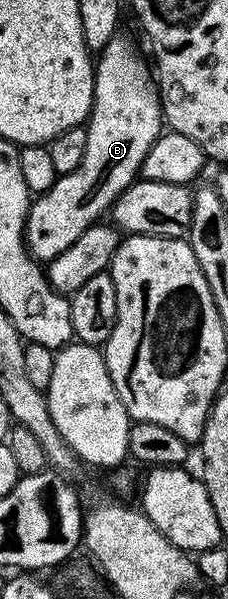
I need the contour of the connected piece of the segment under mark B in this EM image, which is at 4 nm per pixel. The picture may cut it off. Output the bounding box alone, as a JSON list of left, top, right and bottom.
[25,36,164,264]

